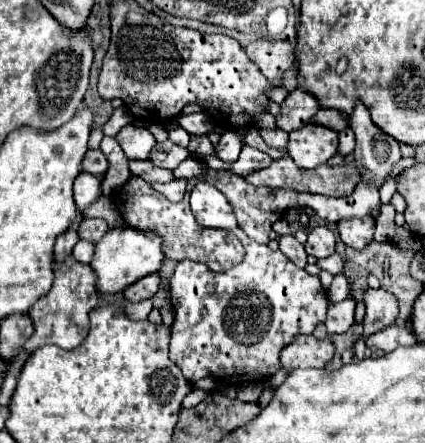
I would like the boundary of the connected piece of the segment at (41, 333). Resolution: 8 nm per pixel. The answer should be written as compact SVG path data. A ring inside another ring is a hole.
M67 257L65 263L55 263L55 281L53 289L33 305L29 311L29 317L35 325L33 337L25 343L27 351L35 351L43 345L59 345L61 349L75 349L81 345L81 341L87 337L89 331L89 311L99 304L99 294L96 290L97 276L91 271L89 265L83 265L75 261L73 257Z

